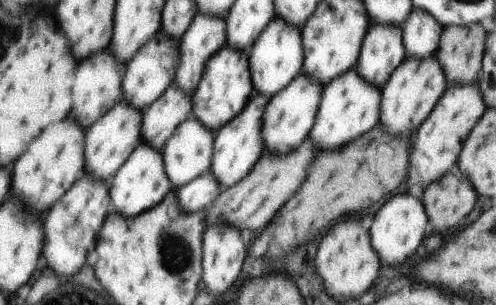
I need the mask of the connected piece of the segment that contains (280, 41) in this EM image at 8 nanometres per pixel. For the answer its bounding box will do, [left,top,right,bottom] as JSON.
[247,16,302,99]

